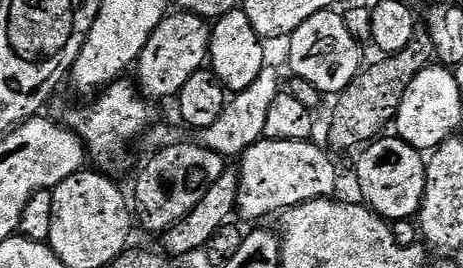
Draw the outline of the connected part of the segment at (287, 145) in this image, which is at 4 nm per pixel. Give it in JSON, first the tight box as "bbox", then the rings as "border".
{"bbox":[237,140,338,223],"border":[[[313,140],[308,141],[267,141],[256,142],[248,151],[242,154],[240,164],[237,166],[239,177],[239,195],[237,203],[237,216],[247,217],[250,223],[258,223],[261,217],[269,213],[281,214],[283,209],[291,209],[303,205],[305,201],[321,201],[335,196],[334,188],[338,185],[338,169],[330,162],[330,157],[314,145]]]}

